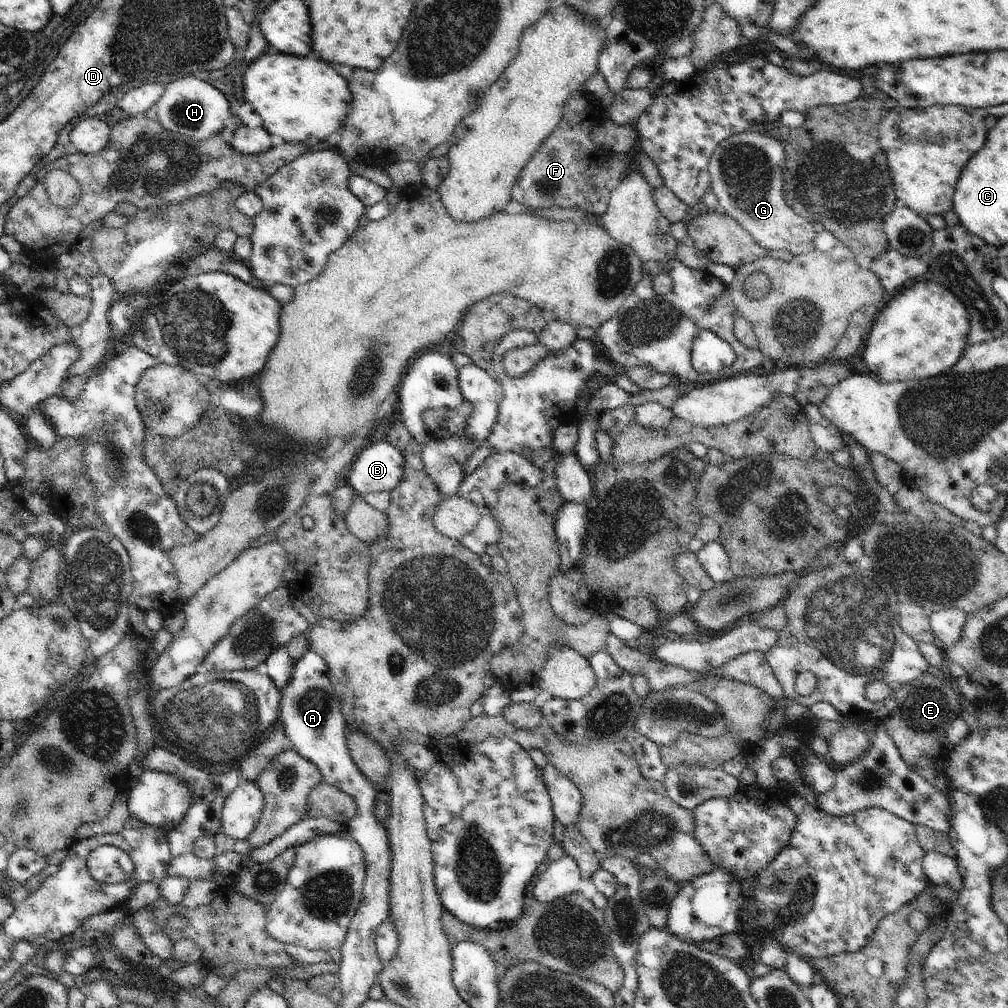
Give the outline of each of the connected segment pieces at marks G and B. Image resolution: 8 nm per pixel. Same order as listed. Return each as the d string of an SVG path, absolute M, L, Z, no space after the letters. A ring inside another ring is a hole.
M758 130L743 131L728 136L716 146L709 161L709 174L711 190L714 192L723 213L734 218L736 223L740 224L764 250L785 249L796 256L814 251L814 238L816 238L817 233L814 231L813 224L802 216L798 216L784 200L782 186L784 186L785 161L785 146L782 141Z
M370 440L352 463L348 485L362 497L381 491L392 492L402 480L404 466L404 456L398 448L387 441Z

